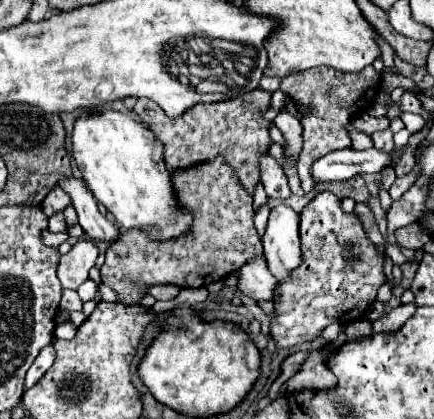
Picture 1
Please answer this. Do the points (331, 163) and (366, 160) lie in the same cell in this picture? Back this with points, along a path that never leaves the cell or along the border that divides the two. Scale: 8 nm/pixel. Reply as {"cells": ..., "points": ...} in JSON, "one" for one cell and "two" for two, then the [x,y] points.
{"cells":"one","points":[[330,160]]}

